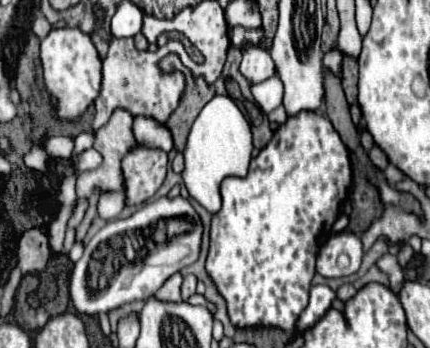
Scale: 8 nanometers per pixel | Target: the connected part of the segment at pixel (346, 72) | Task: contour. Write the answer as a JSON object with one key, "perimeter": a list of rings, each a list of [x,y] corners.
{"perimeter":[[[343,53],[343,65],[341,65],[341,79],[343,79],[343,91],[347,95],[349,103],[357,103],[357,59]]]}

